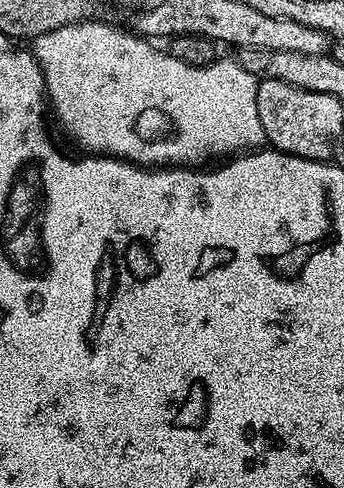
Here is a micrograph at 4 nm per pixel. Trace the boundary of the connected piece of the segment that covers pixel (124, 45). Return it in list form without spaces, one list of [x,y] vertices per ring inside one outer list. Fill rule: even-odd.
[[[89,19],[80,21],[77,25],[58,27],[54,31],[46,31],[41,37],[35,38],[34,56],[44,76],[44,88],[50,109],[56,112],[60,125],[81,145],[81,150],[92,155],[107,155],[119,157],[121,161],[130,161],[133,165],[145,167],[196,167],[201,163],[208,163],[211,157],[228,159],[233,155],[239,155],[245,151],[255,151],[265,144],[262,131],[262,119],[258,119],[258,91],[256,86],[258,78],[250,75],[246,67],[240,65],[239,60],[223,61],[217,59],[209,65],[192,67],[190,63],[182,63],[182,59],[174,59],[171,53],[163,48],[155,49],[151,40],[137,35],[135,32],[123,33],[112,25],[107,25],[101,19]]]

